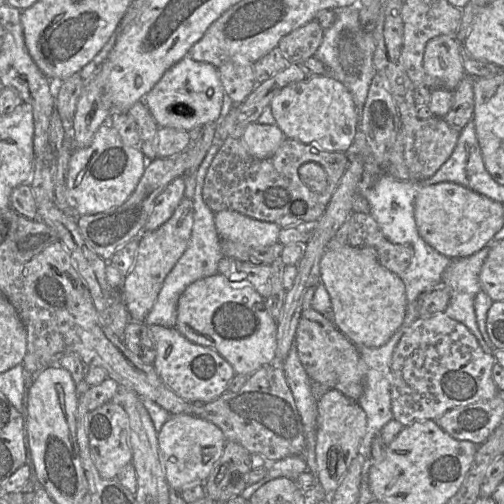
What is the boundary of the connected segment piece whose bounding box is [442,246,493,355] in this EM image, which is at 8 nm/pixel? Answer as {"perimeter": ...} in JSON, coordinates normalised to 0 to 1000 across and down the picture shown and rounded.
{"perimeter":[[[970,488],[937,508],[897,514],[877,546],[877,556],[893,575],[883,623],[921,643],[940,665],[958,698],[976,704],[976,688],[964,683],[950,657],[940,613],[940,593],[952,577],[950,544],[968,498]]]}

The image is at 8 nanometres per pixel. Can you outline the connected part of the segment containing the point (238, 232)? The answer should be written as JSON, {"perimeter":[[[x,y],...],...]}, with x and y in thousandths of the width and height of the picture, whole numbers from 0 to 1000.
{"perimeter":[[[440,417],[425,427],[427,448],[438,476],[456,476],[510,492],[554,478],[556,450],[486,429],[462,417]]]}

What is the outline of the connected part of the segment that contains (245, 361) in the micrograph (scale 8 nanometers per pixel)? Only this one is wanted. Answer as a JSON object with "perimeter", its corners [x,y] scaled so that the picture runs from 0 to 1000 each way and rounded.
{"perimeter":[[[437,542],[383,560],[361,579],[351,603],[347,653],[381,681],[423,690],[462,728],[466,742],[496,744],[534,724],[548,702],[550,637],[532,621],[526,591],[498,569],[452,558]]]}

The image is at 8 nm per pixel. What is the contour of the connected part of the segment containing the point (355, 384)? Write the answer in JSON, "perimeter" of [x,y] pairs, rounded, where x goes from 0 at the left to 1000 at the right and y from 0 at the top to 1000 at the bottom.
{"perimeter":[[[619,609],[603,613],[587,659],[587,692],[617,758],[667,772],[702,796],[714,790],[722,774],[724,724],[710,688],[667,651],[655,629]]]}

